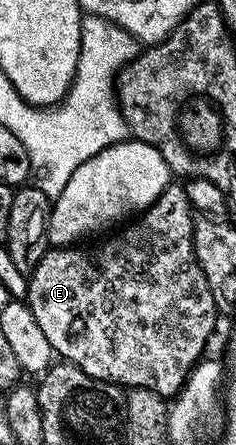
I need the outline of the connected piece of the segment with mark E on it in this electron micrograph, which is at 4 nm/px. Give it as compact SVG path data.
M171 184L154 206L134 221L134 226L126 225L126 230L106 246L90 254L77 250L81 248L46 249L43 260L28 279L27 305L35 316L35 324L43 328L43 336L47 336L54 355L79 367L97 382L150 390L166 400L176 398L189 371L206 353L205 345L219 321L207 276L203 276L195 256L194 221L195 211L189 205L184 185Z

